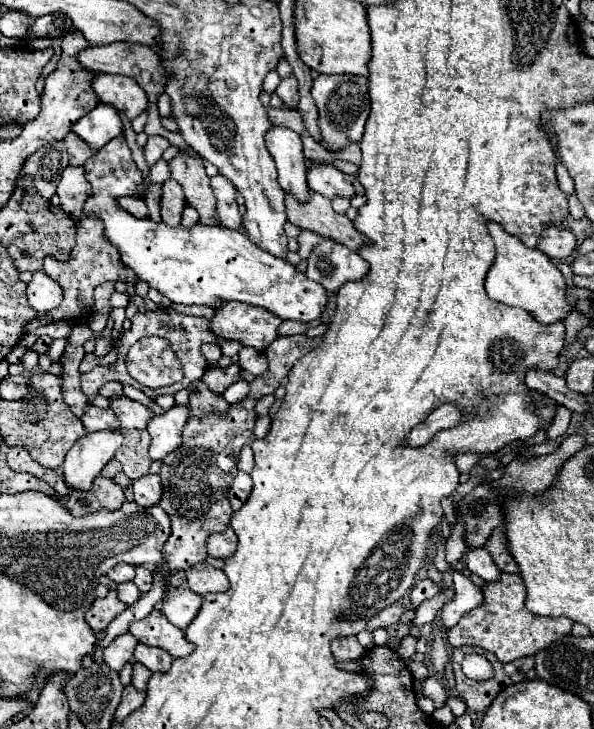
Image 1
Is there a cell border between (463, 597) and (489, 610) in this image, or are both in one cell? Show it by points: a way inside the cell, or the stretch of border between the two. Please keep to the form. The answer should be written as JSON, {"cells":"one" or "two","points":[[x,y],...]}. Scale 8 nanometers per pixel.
{"cells":"two","points":[[446,631],[456,626],[460,622],[461,616],[466,615],[466,613],[482,604],[483,593],[481,588]]}

